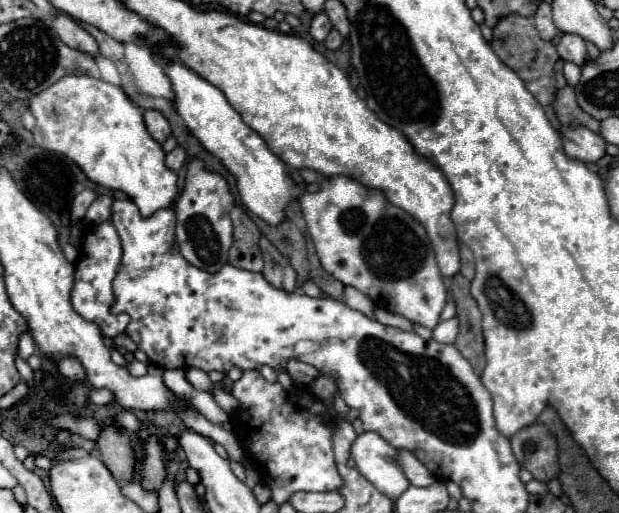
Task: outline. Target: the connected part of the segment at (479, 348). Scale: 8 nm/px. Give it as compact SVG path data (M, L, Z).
M456 274L450 286L450 296L456 300L458 318L460 318L460 332L454 346L468 358L476 374L480 376L484 370L484 338L482 338L482 314L476 306L476 300L470 294L470 282Z

